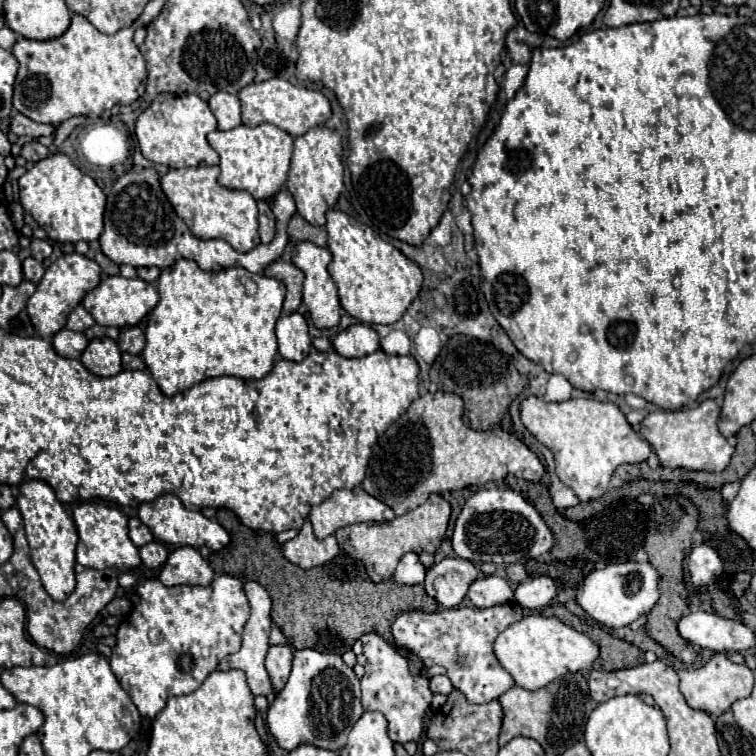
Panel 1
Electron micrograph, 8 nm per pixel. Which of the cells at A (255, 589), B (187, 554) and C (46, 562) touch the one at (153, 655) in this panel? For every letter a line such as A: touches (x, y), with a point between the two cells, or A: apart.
A: touches (242, 628)
B: touches (185, 584)
C: apart

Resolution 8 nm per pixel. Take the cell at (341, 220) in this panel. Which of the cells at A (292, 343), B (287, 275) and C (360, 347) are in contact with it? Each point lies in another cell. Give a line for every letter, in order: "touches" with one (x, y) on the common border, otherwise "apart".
A: apart
B: apart
C: touches (365, 323)

